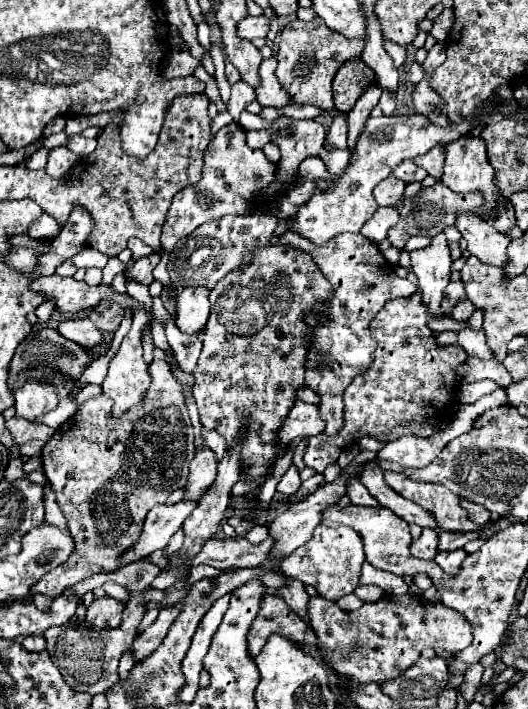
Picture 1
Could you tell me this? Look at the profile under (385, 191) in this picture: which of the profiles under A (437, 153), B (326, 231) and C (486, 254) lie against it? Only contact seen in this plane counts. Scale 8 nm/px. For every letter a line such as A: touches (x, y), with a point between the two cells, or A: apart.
A: apart
B: touches (375, 187)
C: apart

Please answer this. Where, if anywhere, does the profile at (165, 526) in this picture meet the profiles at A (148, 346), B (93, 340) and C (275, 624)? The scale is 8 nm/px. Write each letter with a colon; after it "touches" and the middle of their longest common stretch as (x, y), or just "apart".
A: apart
B: apart
C: apart

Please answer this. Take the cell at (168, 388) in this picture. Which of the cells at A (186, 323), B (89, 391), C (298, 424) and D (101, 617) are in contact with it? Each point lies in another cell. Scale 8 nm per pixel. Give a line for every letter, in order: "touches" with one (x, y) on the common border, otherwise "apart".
A: apart
B: touches (89, 398)
C: apart
D: apart

